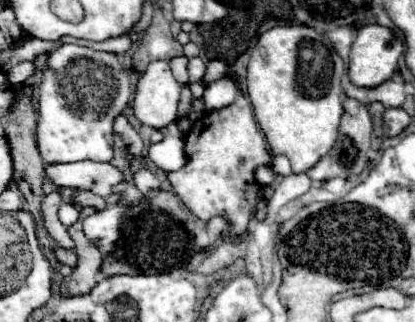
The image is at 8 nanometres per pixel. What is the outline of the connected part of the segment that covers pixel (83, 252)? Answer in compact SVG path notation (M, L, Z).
M89 207L81 209L79 221L69 227L69 235L75 241L75 251L79 255L79 263L73 269L73 273L69 277L65 277L65 281L61 285L61 293L63 295L89 293L93 283L95 283L95 277L99 275L99 267L103 263L103 255L97 249L97 245L93 245L93 241L89 241L85 237L85 233L83 233L83 219L87 215L93 215L93 213L97 213L97 209L89 209Z

